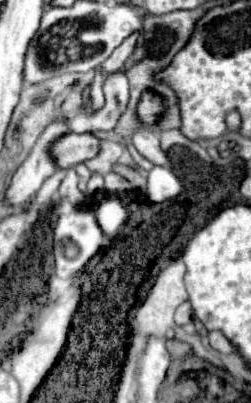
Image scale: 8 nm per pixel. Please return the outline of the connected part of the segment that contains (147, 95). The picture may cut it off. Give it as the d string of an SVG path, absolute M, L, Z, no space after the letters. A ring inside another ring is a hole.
M144 90L138 100L138 106L136 106L138 122L142 122L146 126L154 126L162 120L164 112L166 112L166 106L164 106L162 98L156 96L152 90Z

